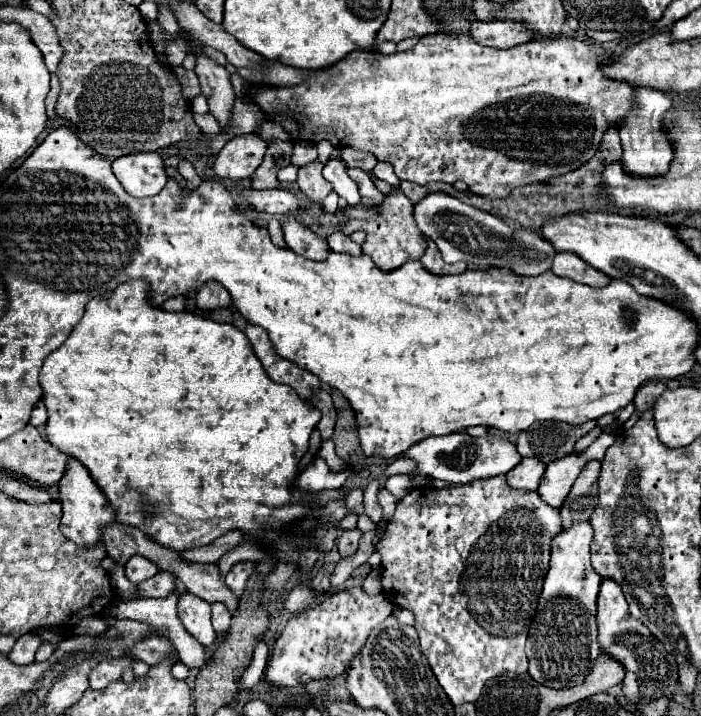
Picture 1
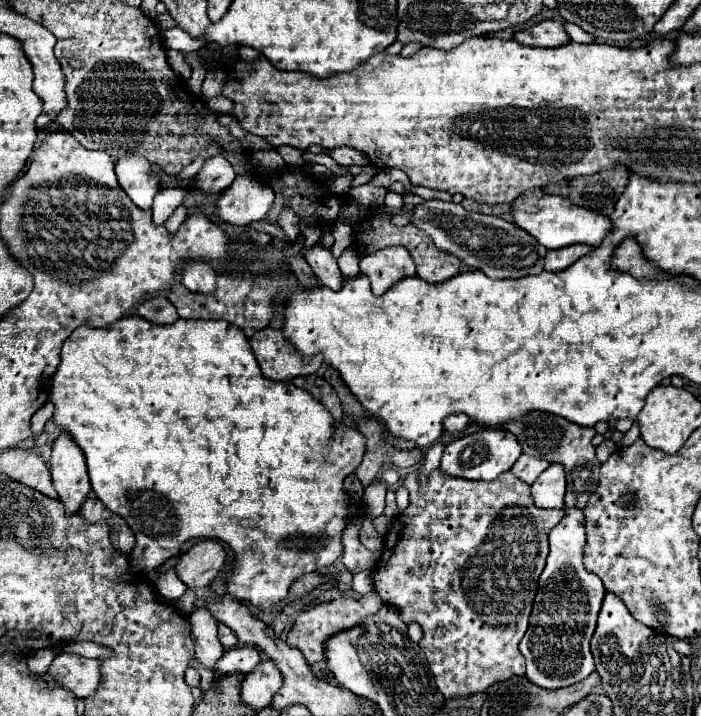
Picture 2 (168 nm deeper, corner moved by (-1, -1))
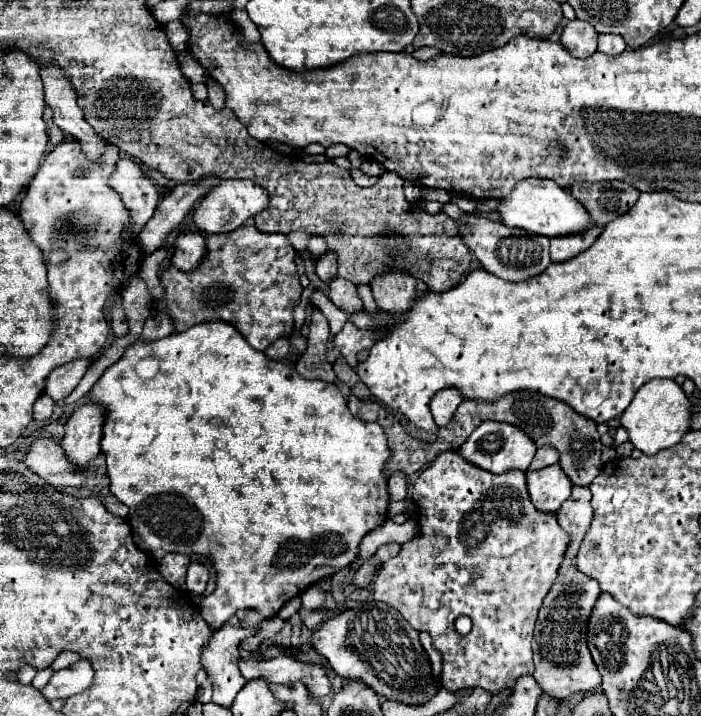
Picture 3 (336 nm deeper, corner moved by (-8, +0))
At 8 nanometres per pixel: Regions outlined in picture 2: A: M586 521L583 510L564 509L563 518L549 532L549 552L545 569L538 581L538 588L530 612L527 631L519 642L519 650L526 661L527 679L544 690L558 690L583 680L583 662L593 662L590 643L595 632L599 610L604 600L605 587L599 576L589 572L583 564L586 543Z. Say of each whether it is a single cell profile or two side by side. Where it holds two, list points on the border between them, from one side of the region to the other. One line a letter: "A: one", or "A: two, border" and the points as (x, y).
A: one

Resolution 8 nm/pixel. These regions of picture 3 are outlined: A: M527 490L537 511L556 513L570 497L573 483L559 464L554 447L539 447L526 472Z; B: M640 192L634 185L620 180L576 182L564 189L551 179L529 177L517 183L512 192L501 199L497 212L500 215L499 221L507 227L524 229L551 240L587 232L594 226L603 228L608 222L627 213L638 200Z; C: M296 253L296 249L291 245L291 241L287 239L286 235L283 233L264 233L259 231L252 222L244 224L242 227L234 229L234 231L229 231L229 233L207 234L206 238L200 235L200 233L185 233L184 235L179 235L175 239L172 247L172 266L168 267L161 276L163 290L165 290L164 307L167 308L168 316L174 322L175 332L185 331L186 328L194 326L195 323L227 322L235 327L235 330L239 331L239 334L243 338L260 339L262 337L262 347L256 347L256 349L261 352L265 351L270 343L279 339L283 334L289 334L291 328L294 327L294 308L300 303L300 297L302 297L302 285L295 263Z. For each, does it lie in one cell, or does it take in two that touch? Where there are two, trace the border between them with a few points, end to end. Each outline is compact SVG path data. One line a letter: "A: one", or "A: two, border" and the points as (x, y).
A: two, border (558, 463), (555, 462), (539, 469), (527, 471)
B: two, border (567, 189), (584, 207), (595, 225)
C: two, border (205, 238), (206, 252), (195, 269), (185, 272), (172, 266)

